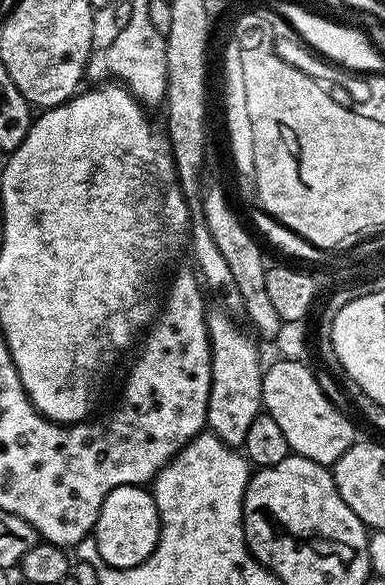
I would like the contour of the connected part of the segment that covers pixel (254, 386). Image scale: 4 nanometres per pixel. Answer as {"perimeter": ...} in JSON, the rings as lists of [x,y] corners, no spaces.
{"perimeter":[[[211,311],[206,321],[210,335],[210,357],[212,358],[212,386],[208,394],[206,428],[229,448],[241,449],[252,422],[263,411],[262,374],[264,363],[258,357],[258,348],[250,336],[242,333],[233,315],[225,311]]]}

